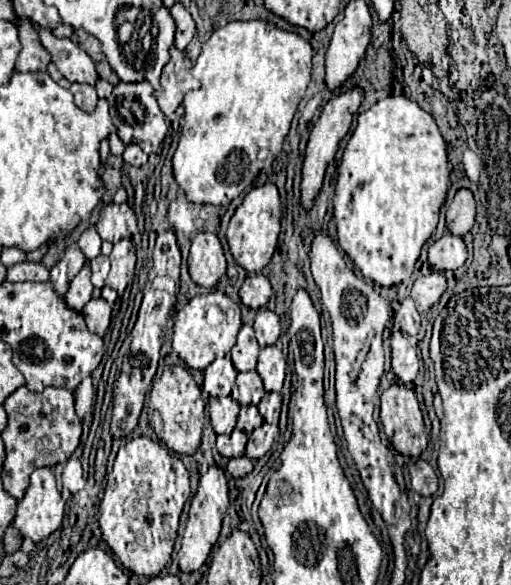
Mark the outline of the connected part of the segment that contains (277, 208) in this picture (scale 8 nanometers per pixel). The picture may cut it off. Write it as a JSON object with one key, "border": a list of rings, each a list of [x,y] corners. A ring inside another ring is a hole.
{"border":[[[264,184],[258,188],[252,188],[242,204],[236,208],[230,226],[228,226],[228,246],[238,266],[242,266],[248,272],[260,272],[272,258],[274,248],[278,244],[280,234],[280,220],[282,220],[282,202],[278,188],[274,184]]]}

